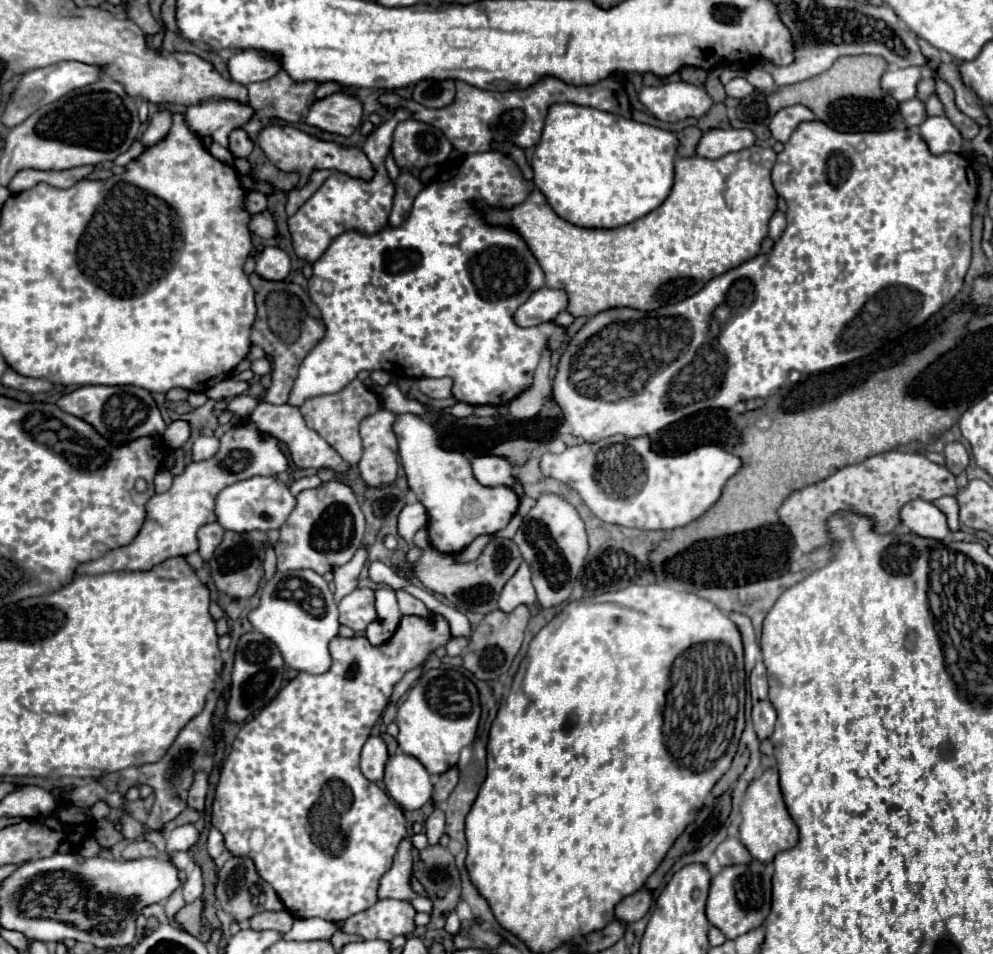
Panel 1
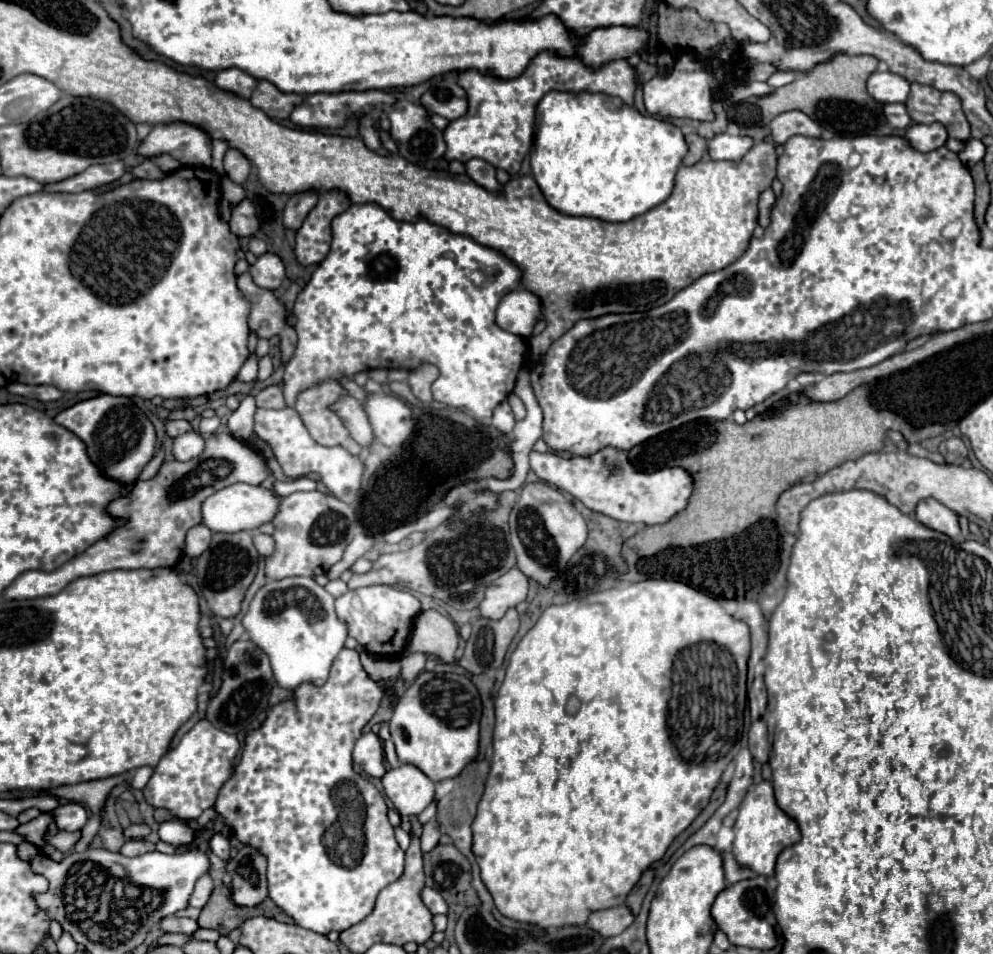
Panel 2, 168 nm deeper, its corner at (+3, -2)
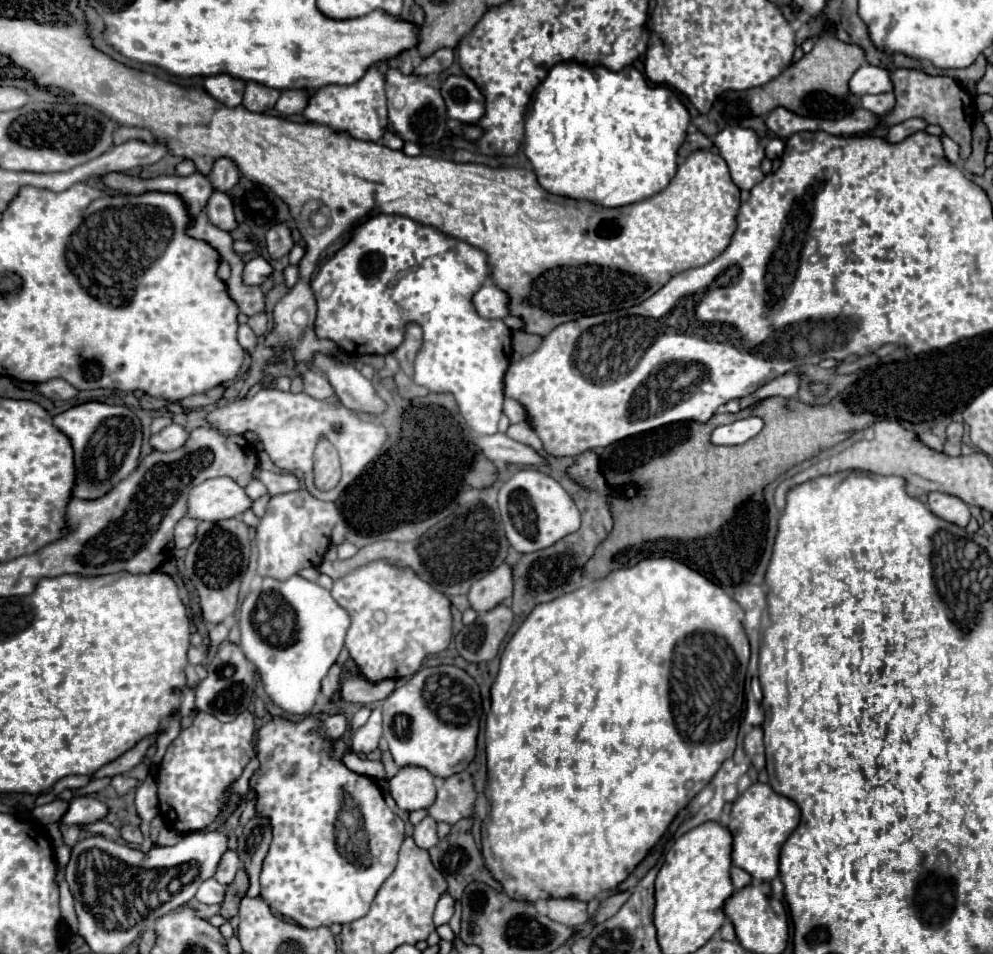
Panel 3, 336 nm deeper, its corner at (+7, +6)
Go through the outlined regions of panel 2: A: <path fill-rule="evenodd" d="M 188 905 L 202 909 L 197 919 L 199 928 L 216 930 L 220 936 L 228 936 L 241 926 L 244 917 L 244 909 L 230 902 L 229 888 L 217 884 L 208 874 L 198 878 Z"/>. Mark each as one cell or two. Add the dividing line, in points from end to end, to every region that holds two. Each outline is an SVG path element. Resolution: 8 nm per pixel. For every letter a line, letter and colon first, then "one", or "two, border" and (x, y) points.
A: two, border (217, 884), (211, 890), (208, 900), (202, 908)

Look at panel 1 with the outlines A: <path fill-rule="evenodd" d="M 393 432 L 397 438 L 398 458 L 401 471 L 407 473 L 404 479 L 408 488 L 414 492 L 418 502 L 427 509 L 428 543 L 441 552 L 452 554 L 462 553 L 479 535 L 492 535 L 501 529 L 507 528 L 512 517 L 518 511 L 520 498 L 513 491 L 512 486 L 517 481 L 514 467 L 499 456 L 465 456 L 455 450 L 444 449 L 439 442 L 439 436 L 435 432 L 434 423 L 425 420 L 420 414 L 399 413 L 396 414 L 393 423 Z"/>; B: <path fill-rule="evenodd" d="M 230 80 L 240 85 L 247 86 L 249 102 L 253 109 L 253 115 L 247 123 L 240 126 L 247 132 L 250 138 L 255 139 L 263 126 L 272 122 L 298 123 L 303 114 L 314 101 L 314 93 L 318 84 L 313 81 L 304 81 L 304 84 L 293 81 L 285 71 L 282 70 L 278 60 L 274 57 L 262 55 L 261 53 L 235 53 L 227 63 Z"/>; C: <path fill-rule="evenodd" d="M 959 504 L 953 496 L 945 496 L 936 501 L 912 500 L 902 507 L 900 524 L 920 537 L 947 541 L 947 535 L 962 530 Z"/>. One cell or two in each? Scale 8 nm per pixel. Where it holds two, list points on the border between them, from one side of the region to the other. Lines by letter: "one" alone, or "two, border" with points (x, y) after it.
A: two, border (471, 457), (472, 473), (482, 484), (511, 487)
B: two, border (281, 70), (279, 69), (265, 80), (253, 82), (247, 86)
C: two, border (934, 502), (946, 516), (948, 528), (953, 533)

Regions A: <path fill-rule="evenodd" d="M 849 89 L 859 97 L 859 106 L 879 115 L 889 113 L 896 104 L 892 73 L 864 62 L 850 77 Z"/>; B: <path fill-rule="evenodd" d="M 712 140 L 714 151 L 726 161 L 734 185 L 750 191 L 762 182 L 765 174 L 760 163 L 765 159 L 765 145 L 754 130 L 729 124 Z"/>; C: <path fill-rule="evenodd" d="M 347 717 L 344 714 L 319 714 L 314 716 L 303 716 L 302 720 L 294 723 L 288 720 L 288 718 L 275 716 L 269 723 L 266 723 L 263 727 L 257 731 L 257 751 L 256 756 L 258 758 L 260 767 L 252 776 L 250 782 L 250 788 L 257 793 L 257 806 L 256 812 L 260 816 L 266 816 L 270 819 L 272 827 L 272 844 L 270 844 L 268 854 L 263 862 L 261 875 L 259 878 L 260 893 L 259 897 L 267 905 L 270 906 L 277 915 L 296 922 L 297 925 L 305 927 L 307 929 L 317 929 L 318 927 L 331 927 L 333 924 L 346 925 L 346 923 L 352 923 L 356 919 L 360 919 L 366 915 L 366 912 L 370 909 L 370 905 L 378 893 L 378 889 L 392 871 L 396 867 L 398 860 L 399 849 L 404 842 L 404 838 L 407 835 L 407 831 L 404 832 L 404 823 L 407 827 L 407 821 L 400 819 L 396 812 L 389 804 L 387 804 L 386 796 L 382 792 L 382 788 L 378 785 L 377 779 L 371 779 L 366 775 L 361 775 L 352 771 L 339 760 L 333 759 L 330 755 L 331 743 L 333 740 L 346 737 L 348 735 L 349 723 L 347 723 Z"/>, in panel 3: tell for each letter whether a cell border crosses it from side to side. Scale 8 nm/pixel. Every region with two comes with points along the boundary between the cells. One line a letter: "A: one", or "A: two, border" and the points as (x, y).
A: two, border (892, 92), (868, 93), (859, 98)
B: one
C: one

